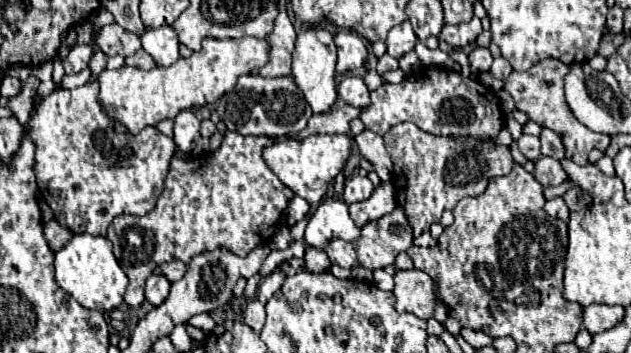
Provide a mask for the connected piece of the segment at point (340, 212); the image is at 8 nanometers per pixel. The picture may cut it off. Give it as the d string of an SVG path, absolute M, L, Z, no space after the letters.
M323 199L317 211L311 215L305 229L305 243L315 249L325 249L325 241L343 237L343 241L357 241L361 229L351 223L347 205L341 199Z

